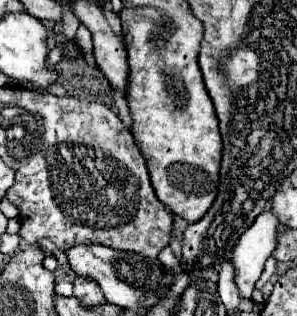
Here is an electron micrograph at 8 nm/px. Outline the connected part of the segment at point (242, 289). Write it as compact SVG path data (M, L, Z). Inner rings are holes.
M267 207L253 225L239 237L233 247L231 261L239 271L239 293L241 297L251 297L255 289L255 281L261 277L265 269L265 261L277 249L277 231L281 221Z

